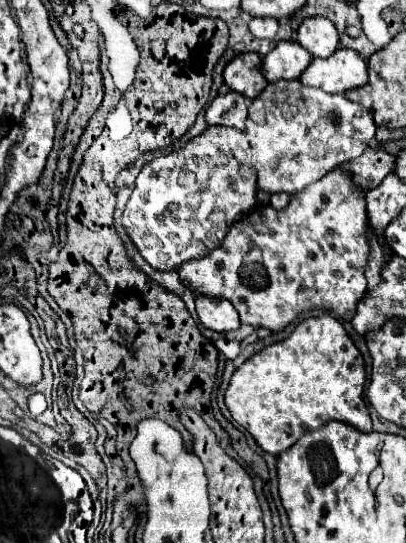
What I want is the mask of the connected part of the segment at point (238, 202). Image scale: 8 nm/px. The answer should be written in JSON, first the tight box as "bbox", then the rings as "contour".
{"bbox":[122,126,256,272],"contour":[[[208,126],[180,150],[156,156],[140,170],[122,224],[140,256],[154,270],[168,272],[216,250],[232,222],[254,210],[256,192],[256,170],[250,164],[246,132]]]}

